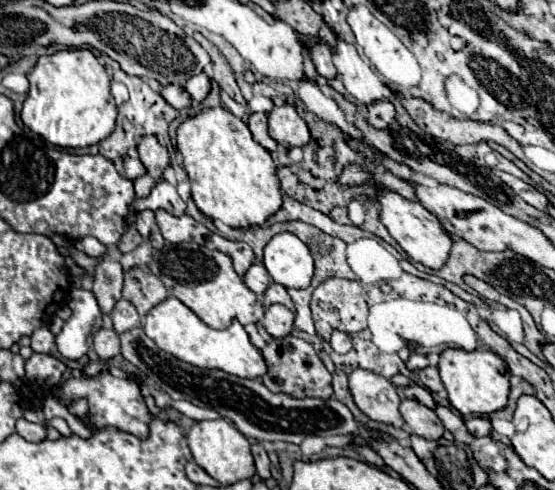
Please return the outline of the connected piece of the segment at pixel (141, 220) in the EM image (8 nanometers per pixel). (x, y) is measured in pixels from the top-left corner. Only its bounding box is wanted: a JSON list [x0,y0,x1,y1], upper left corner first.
[136,211,156,239]

